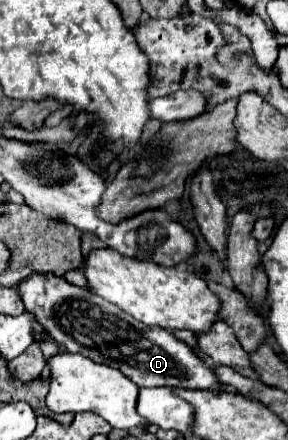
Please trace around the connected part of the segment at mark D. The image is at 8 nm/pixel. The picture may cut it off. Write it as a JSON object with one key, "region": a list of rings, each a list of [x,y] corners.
{"region":[[[31,273],[27,281],[17,285],[25,309],[35,315],[45,333],[63,349],[89,357],[91,361],[119,369],[139,387],[183,387],[219,391],[211,367],[207,367],[183,341],[175,339],[167,329],[147,327],[123,313],[119,307],[103,301],[87,287],[67,283],[53,273]]]}

